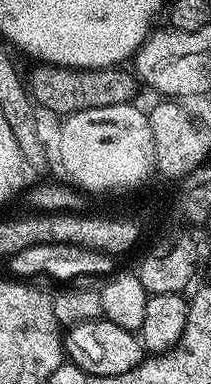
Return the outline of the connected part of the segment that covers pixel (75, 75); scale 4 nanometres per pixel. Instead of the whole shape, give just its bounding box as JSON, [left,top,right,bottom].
[28,64,139,118]

